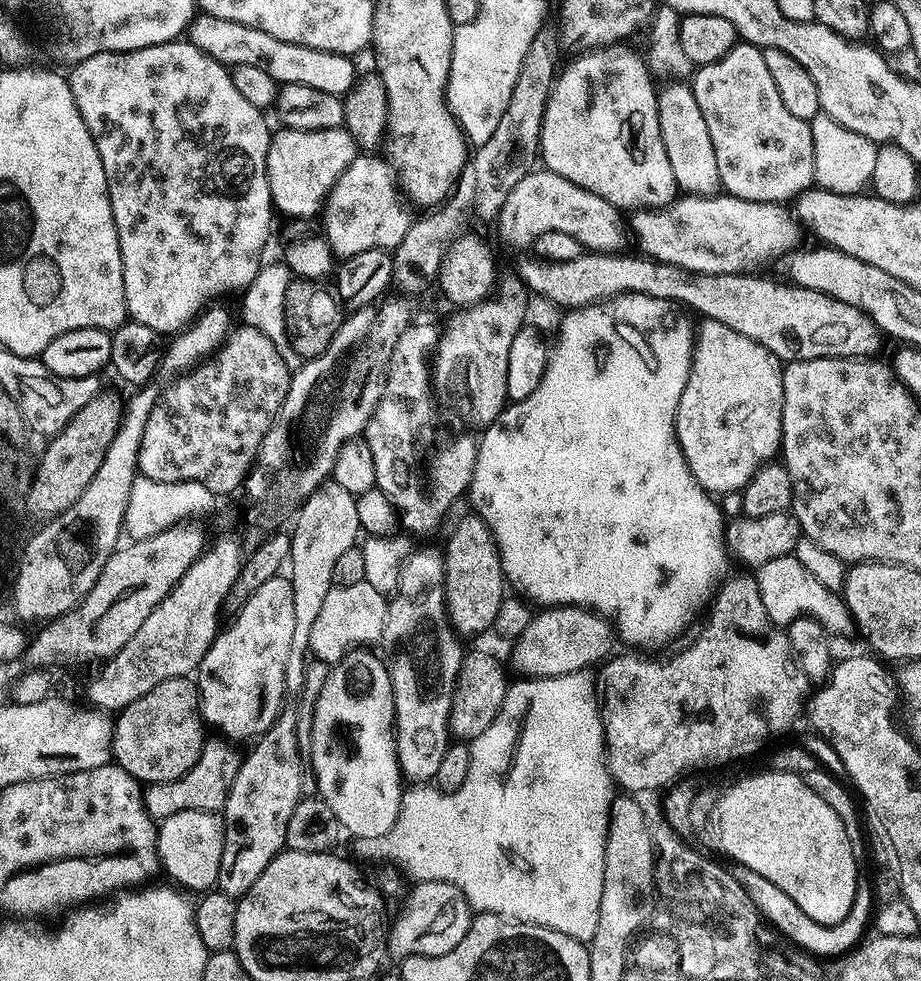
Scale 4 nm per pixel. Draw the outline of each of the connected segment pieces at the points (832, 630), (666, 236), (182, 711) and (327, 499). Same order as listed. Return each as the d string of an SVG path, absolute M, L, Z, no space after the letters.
M796 555L779 556L759 565L756 577L759 594L762 595L767 616L773 625L787 626L794 623L799 616L813 616L833 637L844 636L848 631L853 631L854 621L843 595L822 586L822 582L818 582L818 578L814 578L814 574L810 574L810 570L806 570L806 566L798 562Z
M684 194L671 200L668 204L661 204L658 208L633 211L631 213L632 232L636 235L637 242L640 243L639 251L662 264L682 266L691 272L705 272L715 276L730 274L731 272L748 274L759 269L756 267L762 260L791 252L801 243L801 229L790 216L788 218L784 214L782 209L783 207L777 204L759 204L753 200L743 200L727 194L715 196Z
M179 676L158 682L142 698L138 698L115 717L112 730L112 760L116 767L126 770L137 782L145 785L180 780L200 760L206 743L206 733L200 714L200 693L189 677Z
M325 482L316 488L309 498L295 513L296 525L290 528L292 554L290 579L294 590L294 638L290 638L290 658L286 658L284 687L289 693L300 692L304 688L304 671L308 664L304 656L309 655L308 639L314 627L314 618L326 594L334 587L334 561L346 550L357 547L362 536L360 515L356 505L357 497L350 495L335 482Z

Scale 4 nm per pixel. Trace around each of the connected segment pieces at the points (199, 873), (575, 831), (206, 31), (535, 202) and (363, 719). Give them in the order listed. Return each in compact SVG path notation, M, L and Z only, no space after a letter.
M186 810L178 814L170 814L170 818L159 821L156 834L158 864L163 871L165 868L177 880L175 883L181 889L200 888L199 890L208 890L216 884L223 845L223 815L214 812Z
M587 671L571 672L565 676L542 676L539 678L520 678L520 681L509 683L508 693L502 702L502 710L494 718L494 722L490 722L490 726L486 726L486 730L482 730L482 734L478 734L475 740L471 741L472 761L470 762L470 770L466 773L466 782L462 782L462 786L458 790L454 790L456 796L456 804L448 804L448 812L408 812L408 836L416 836L416 850L420 852L448 852L448 874L446 876L456 876L456 880L452 885L456 887L462 895L468 899L469 905L477 913L494 912L497 914L506 914L507 919L518 920L522 924L537 924L538 926L546 926L558 930L562 934L566 934L570 938L581 942L591 942L596 936L598 930L598 922L600 921L600 903L602 902L603 888L603 866L604 866L604 847L607 840L607 826L610 803L614 797L614 781L608 774L608 765L606 763L606 749L604 747L604 721L602 719L601 709L598 707L598 696L594 691L594 680L588 677Z
M197 14L188 25L186 36L193 46L217 60L219 64L258 66L258 70L266 70L266 74L270 74L270 78L274 78L281 86L311 86L313 90L322 90L322 94L334 94L343 98L355 87L358 79L358 71L356 72L352 65L351 58L343 56L340 50L314 50L310 46L282 42L282 38L266 34L266 30L258 30L254 26L246 26L226 18Z
M533 170L524 175L514 190L510 190L510 198L506 198L500 211L498 225L501 236L516 246L535 245L546 230L562 230L562 234L578 238L588 252L616 254L624 244L624 232L616 216L619 216L618 209L606 202L606 198L598 198L598 194L553 172Z
M372 650L349 652L324 680L316 709L312 712L311 766L316 775L314 785L319 799L334 810L341 829L360 840L378 838L394 826L400 809L402 773L396 760L394 725L396 723L395 695L392 692L392 673Z

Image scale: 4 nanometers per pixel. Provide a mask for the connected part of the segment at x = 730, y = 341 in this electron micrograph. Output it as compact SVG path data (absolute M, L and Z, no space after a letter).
M704 320L701 325L694 340L692 369L686 390L682 390L682 398L676 407L674 435L690 474L705 492L739 493L761 465L769 463L775 457L772 455L781 451L784 438L784 368L774 353L746 338L746 334L738 334L738 330L730 330L730 326L722 326L722 322L717 320Z

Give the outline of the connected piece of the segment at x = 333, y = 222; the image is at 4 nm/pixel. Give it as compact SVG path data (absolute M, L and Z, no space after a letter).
M358 154L352 159L350 166L346 166L328 194L322 212L322 232L327 236L333 253L340 258L375 248L394 250L402 242L402 238L406 238L406 230L410 230L414 219L411 210L413 211L402 195L391 163L380 154Z

